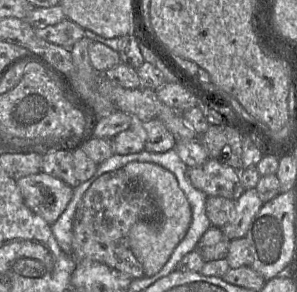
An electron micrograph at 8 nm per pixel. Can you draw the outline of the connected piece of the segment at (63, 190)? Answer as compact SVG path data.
M38 173L17 180L26 206L51 226L72 199L74 188L49 174Z

